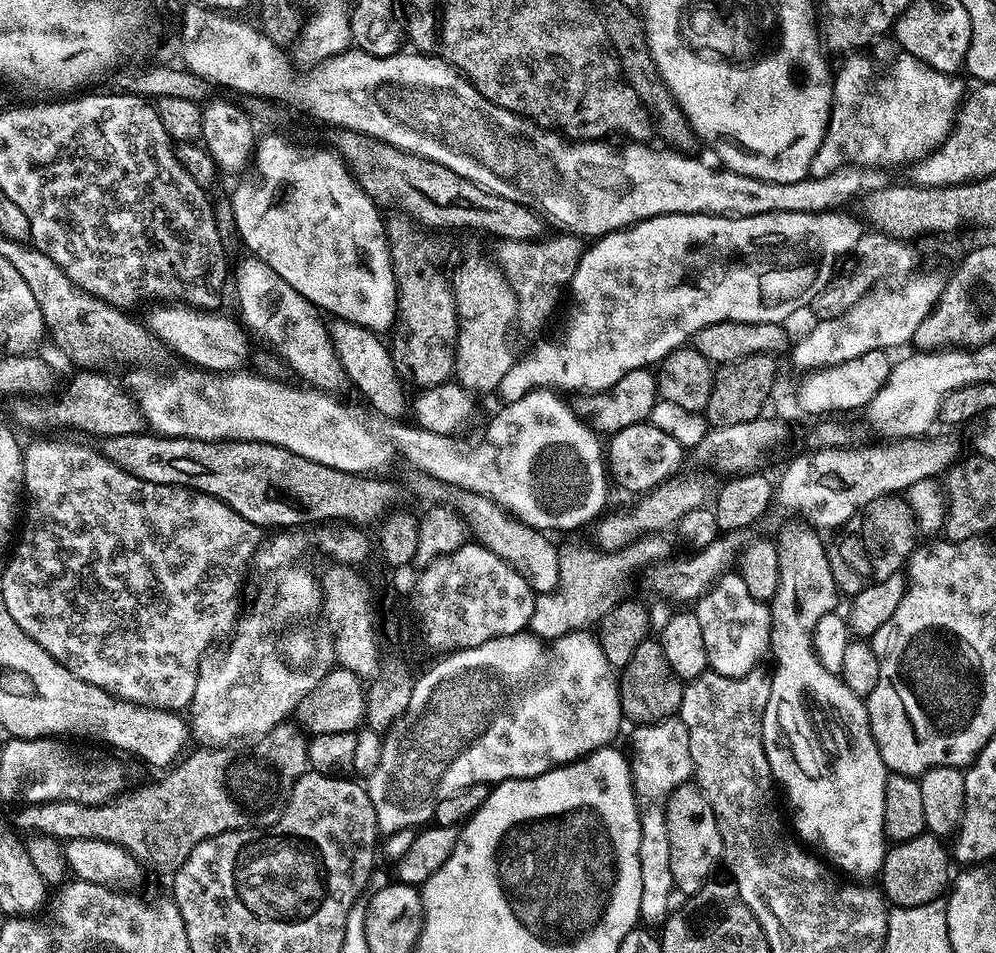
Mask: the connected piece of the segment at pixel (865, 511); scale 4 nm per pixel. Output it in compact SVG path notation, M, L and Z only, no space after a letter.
M893 494L890 496L879 496L874 498L874 502L866 502L866 506L862 510L858 510L842 525L842 533L844 537L840 540L836 552L834 548L834 556L844 568L853 568L860 576L868 576L873 581L882 578L890 578L890 574L901 571L908 563L908 557L918 547L918 529L916 527L916 519L910 510L907 499L903 495Z

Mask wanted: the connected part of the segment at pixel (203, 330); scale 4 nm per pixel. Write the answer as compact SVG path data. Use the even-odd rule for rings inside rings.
M158 306L155 308L158 309L149 316L148 320L146 319L148 331L153 332L165 348L185 356L191 361L189 362L191 365L197 366L208 374L223 374L241 371L249 363L254 346L248 341L249 333L239 319L231 320L228 316L216 316L220 314L215 314L210 310L197 310L187 306Z

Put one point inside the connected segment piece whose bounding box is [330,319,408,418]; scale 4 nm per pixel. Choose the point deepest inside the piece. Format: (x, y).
(367, 362)

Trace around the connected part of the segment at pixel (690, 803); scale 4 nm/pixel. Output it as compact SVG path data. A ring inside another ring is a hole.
M695 782L679 784L670 794L666 810L666 830L670 834L670 874L672 883L684 891L685 897L692 896L707 882L713 879L716 863L724 859L724 843L714 818L714 810L706 794Z

